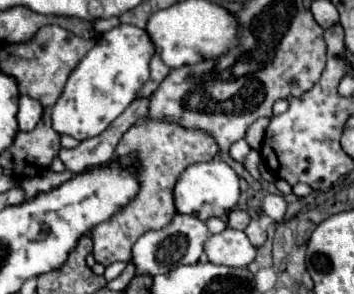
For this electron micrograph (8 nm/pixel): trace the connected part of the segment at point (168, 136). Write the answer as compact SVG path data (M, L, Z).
M143 117L137 125L133 125L121 137L111 161L117 163L121 169L137 167L135 175L139 179L139 191L135 199L127 203L127 207L117 211L109 221L99 223L89 231L95 261L105 267L117 261L131 261L131 247L135 245L135 241L147 231L167 227L167 223L171 223L173 215L177 213L173 203L173 185L181 171L191 163L211 161L217 151L219 149L215 139L203 131L187 131L175 123L149 117Z

